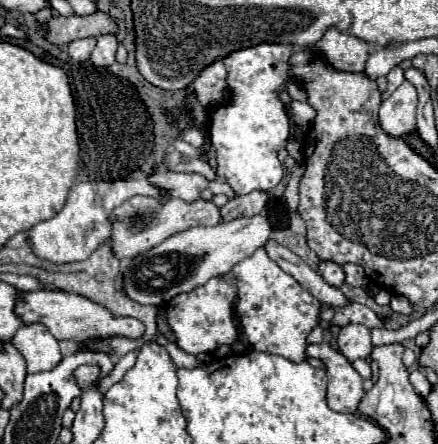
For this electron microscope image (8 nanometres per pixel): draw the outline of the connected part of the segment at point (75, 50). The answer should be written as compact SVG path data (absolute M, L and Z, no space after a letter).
M94 37L78 39L78 41L74 41L74 43L68 45L68 55L70 55L72 61L84 63L84 61L90 59L90 53L92 53L94 47L96 47L96 39L94 39Z

